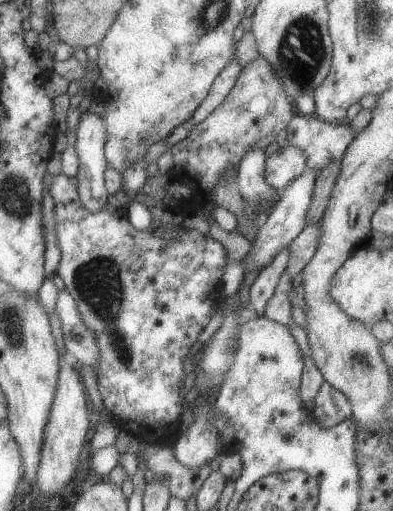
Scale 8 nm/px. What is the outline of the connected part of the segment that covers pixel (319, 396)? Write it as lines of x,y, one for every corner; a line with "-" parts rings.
323,381
315,393
313,407
309,412
321,427
330,428
341,423
343,419
349,419
351,403
341,391
337,391
330,383

